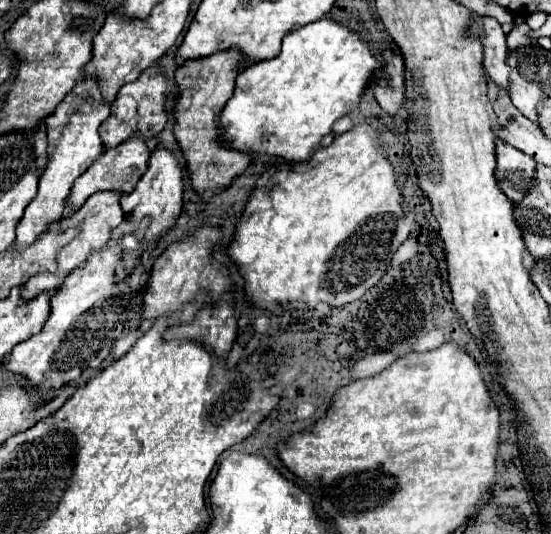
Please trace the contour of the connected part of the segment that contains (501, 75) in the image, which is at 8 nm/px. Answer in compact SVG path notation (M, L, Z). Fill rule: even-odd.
M485 16L483 18L483 46L485 46L485 70L487 76L501 88L507 90L511 88L511 68L507 66L507 46L505 46L505 34L501 30L501 24L491 18Z

